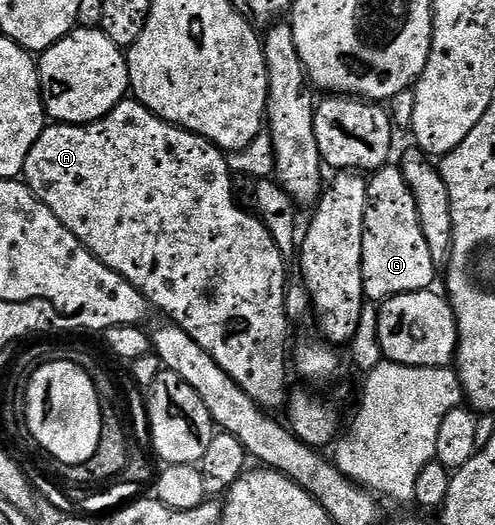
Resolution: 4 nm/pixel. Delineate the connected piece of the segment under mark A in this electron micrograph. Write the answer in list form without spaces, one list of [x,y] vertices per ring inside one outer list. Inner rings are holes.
[[[124,100],[113,108],[101,120],[89,122],[86,126],[68,126],[66,124],[48,124],[41,132],[37,144],[29,152],[25,160],[21,178],[27,183],[27,187],[37,195],[48,208],[77,236],[77,240],[92,254],[97,260],[101,260],[113,272],[117,272],[129,284],[133,284],[140,292],[147,297],[148,303],[155,306],[163,314],[168,314],[170,321],[181,327],[225,372],[229,372],[232,380],[249,395],[250,398],[263,407],[268,412],[275,412],[275,409],[282,407],[289,397],[287,390],[287,370],[289,374],[289,346],[287,350],[287,291],[289,281],[287,282],[288,259],[283,258],[281,249],[274,242],[269,228],[259,216],[254,213],[246,214],[241,207],[235,203],[235,190],[231,187],[233,173],[227,163],[228,155],[214,146],[205,136],[197,136],[193,132],[183,130],[179,126],[174,126],[165,121],[164,118],[158,118],[149,108],[145,108],[137,101]]]

